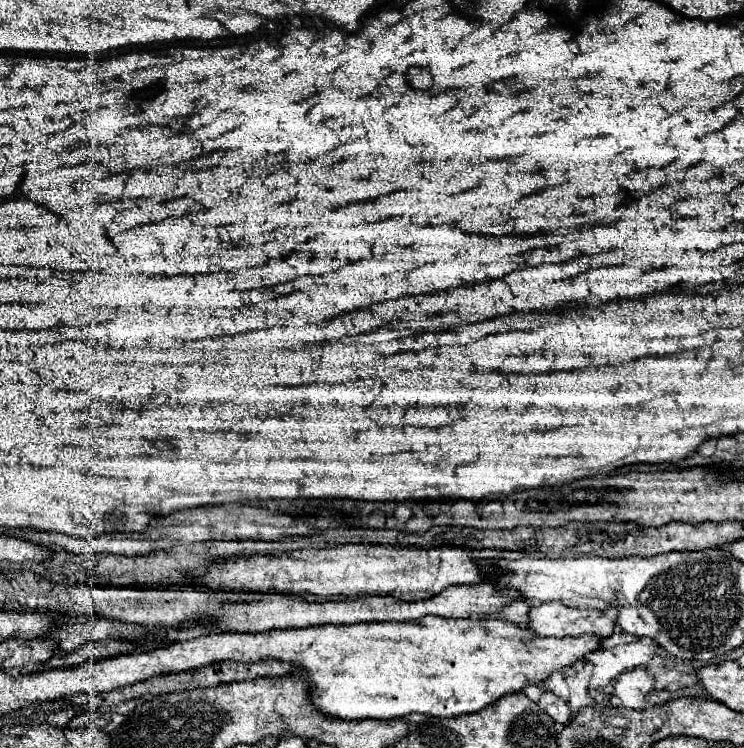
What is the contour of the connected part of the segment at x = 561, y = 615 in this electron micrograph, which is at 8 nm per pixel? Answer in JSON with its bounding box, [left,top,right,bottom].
[529,602,617,638]

